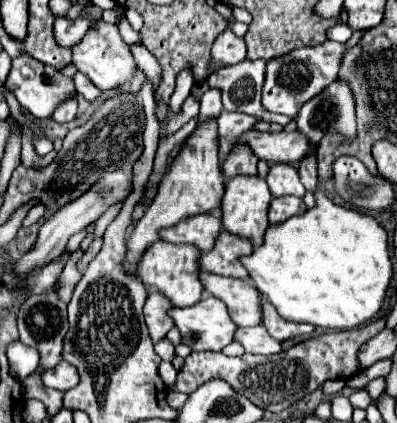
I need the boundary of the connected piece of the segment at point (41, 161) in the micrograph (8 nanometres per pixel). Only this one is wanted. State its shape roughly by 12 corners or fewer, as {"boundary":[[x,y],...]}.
{"boundary":[[23,128],[21,164],[27,168],[45,167],[57,155],[51,151],[45,156],[35,154],[29,128]]}

